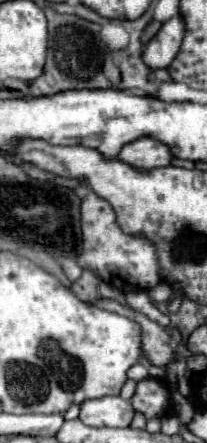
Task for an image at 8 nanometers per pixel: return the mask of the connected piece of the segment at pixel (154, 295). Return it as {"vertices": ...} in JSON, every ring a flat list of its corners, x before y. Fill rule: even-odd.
{"vertices":[[160,282,158,286,154,286,152,290,148,290,148,296,154,300,154,302,166,302,170,296,172,296,172,288,168,282]]}

